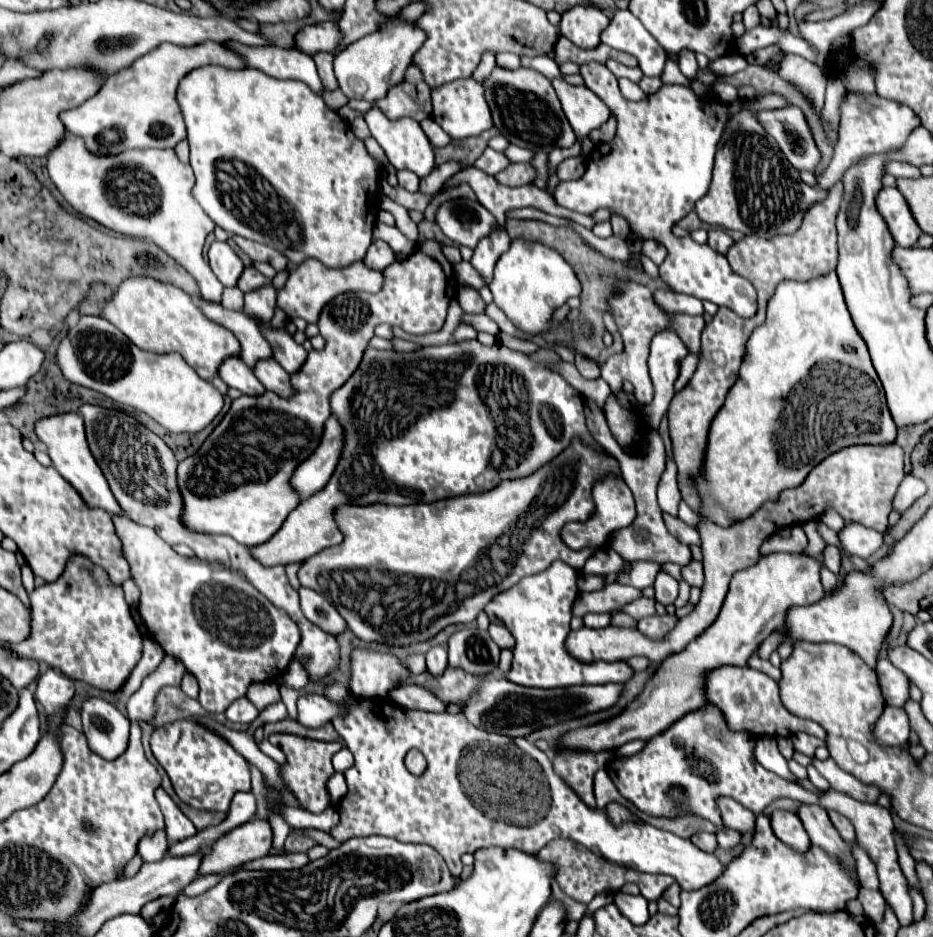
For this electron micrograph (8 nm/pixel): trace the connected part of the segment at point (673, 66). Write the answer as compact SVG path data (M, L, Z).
M667 58L665 66L663 74L660 77L663 84L677 84L684 86L690 84L690 81L681 73L678 62Z

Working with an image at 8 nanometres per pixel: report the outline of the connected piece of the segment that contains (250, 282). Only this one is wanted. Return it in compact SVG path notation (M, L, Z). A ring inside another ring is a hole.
M253 266L245 268L243 276L239 278L239 290L243 292L253 292L253 290L259 290L263 286L267 286L271 280L267 276L263 276L261 272L257 272Z

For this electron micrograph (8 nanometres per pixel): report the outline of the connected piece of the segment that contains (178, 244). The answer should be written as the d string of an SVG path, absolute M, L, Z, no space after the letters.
M69 136L47 160L53 184L79 214L125 236L151 238L197 280L203 300L221 302L223 286L201 256L205 238L215 224L191 198L193 170L177 158L173 148L125 150L117 156L97 156L85 148L81 138Z

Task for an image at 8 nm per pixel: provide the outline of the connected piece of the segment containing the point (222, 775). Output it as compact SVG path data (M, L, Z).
M177 720L155 728L151 736L151 750L171 778L179 800L195 810L227 812L237 792L251 790L249 762L223 736L197 720Z

